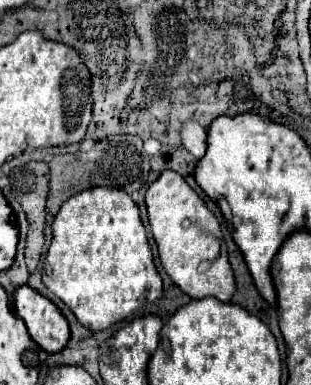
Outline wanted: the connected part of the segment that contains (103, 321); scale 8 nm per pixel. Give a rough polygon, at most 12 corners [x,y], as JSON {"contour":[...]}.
{"contour":[[60,206],[46,288],[92,332],[162,296],[138,206]]}

